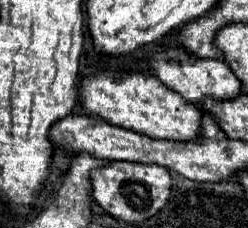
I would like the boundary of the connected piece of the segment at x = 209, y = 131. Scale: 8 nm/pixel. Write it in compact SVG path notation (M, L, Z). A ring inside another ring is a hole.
M204 114L204 118L202 118L202 134L204 134L206 138L214 138L214 140L226 138L226 134L222 132L222 128L212 120L210 114Z

